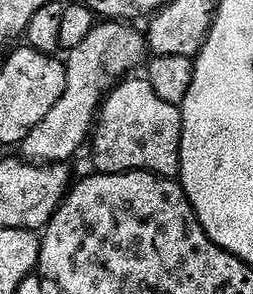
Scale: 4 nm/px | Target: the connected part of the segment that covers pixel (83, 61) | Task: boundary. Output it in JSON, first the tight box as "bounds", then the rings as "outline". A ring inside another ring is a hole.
{"bounds":[19,22,147,166],"outline":[[[97,22],[94,23],[91,34],[87,34],[87,39],[84,42],[79,42],[79,46],[68,49],[67,52],[67,63],[65,69],[67,70],[67,90],[63,94],[63,98],[59,98],[59,102],[55,102],[55,106],[51,110],[51,114],[47,114],[47,118],[43,118],[43,122],[39,122],[39,126],[35,126],[35,130],[31,130],[31,134],[27,134],[27,138],[23,143],[19,145],[19,152],[26,161],[36,162],[42,166],[47,164],[63,164],[69,161],[72,161],[72,156],[80,150],[81,147],[86,147],[87,141],[90,139],[91,133],[94,131],[95,125],[97,123],[97,117],[99,115],[99,109],[106,97],[106,95],[113,91],[115,85],[122,78],[128,77],[130,74],[136,73],[133,72],[137,67],[144,65],[147,60],[147,40],[144,35],[141,36],[136,32],[136,27],[130,26],[125,22]]]}

